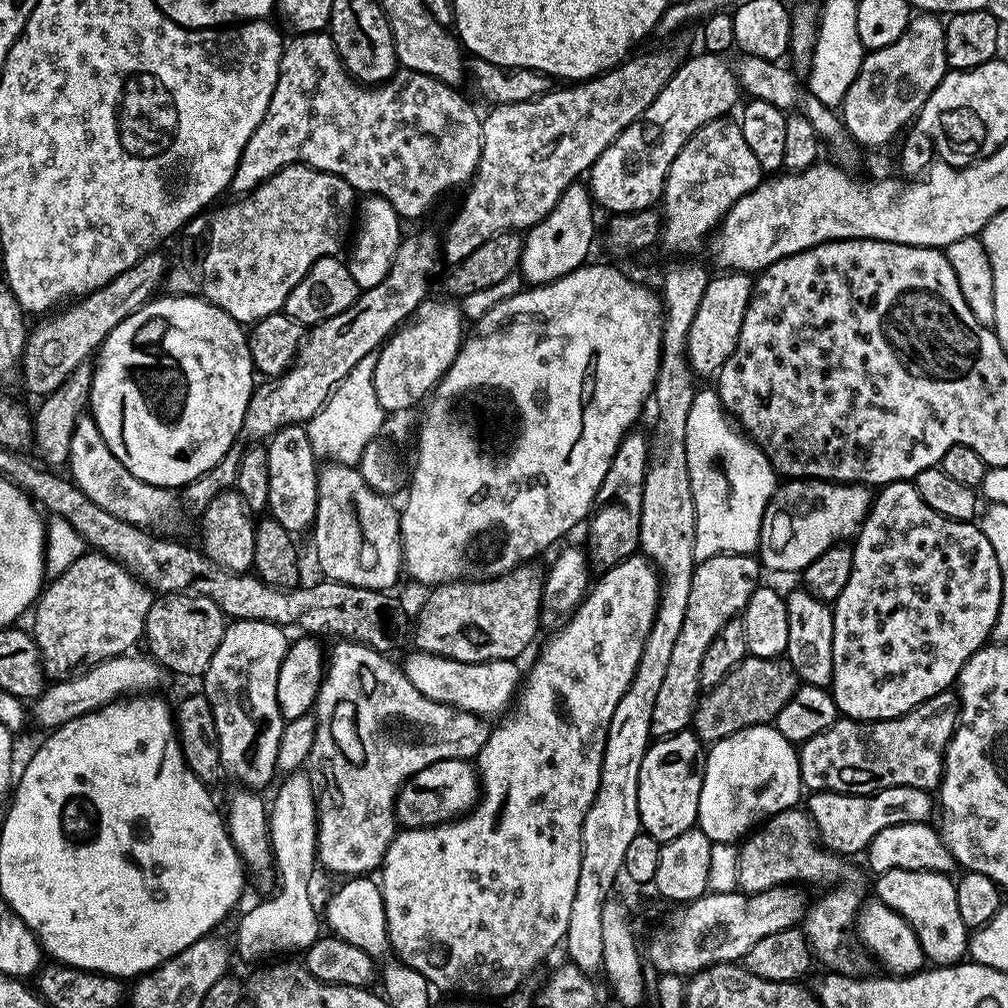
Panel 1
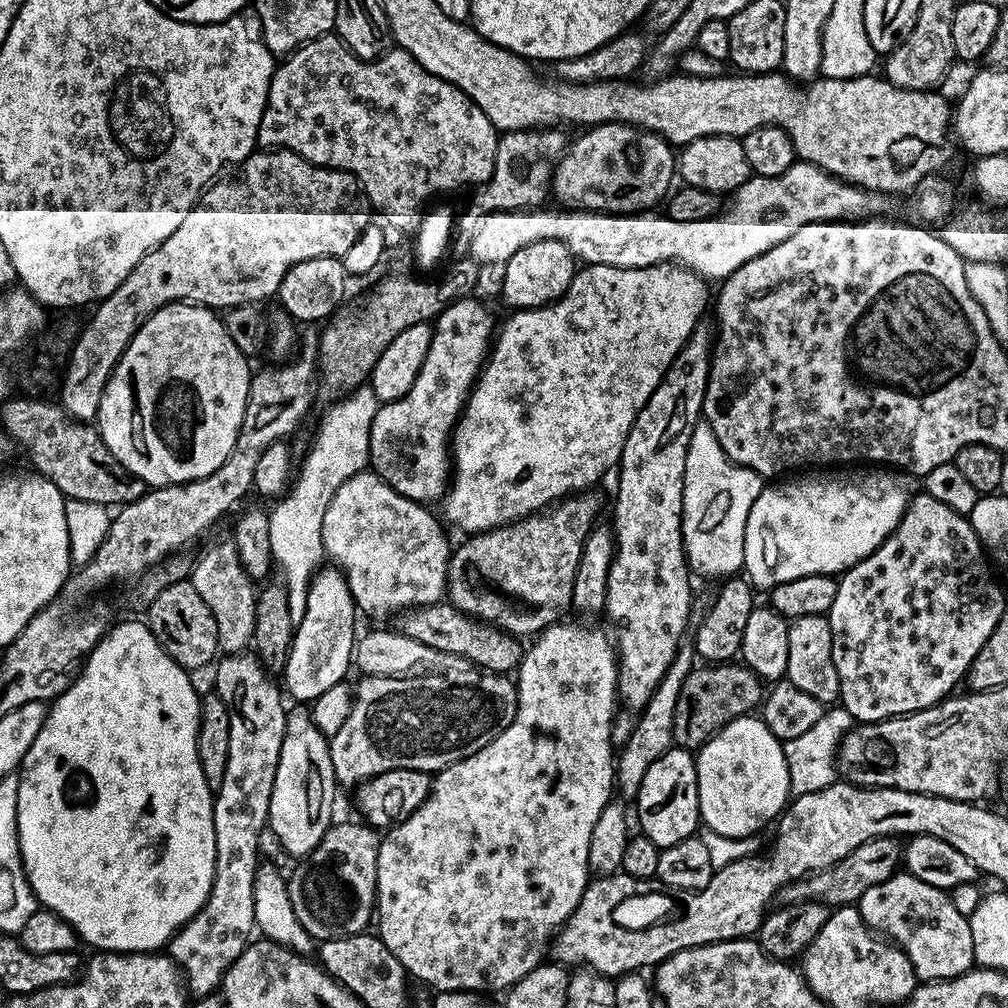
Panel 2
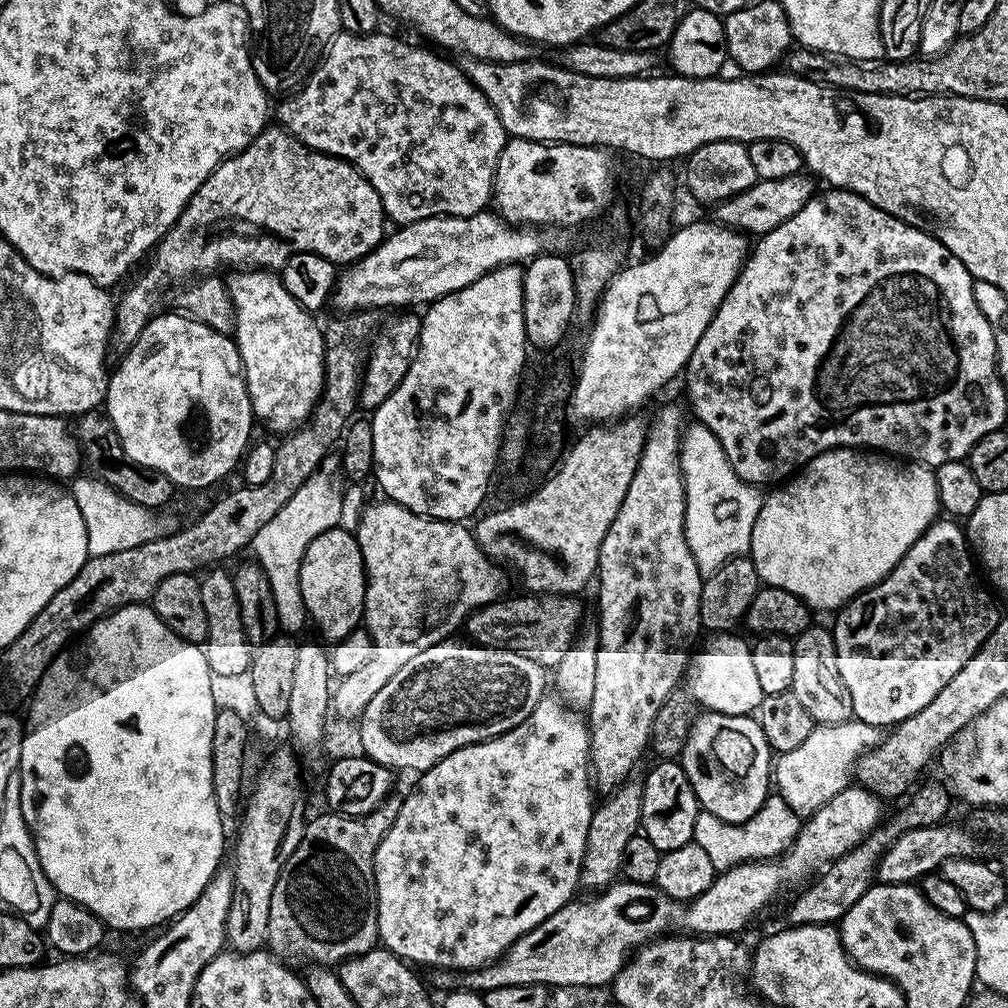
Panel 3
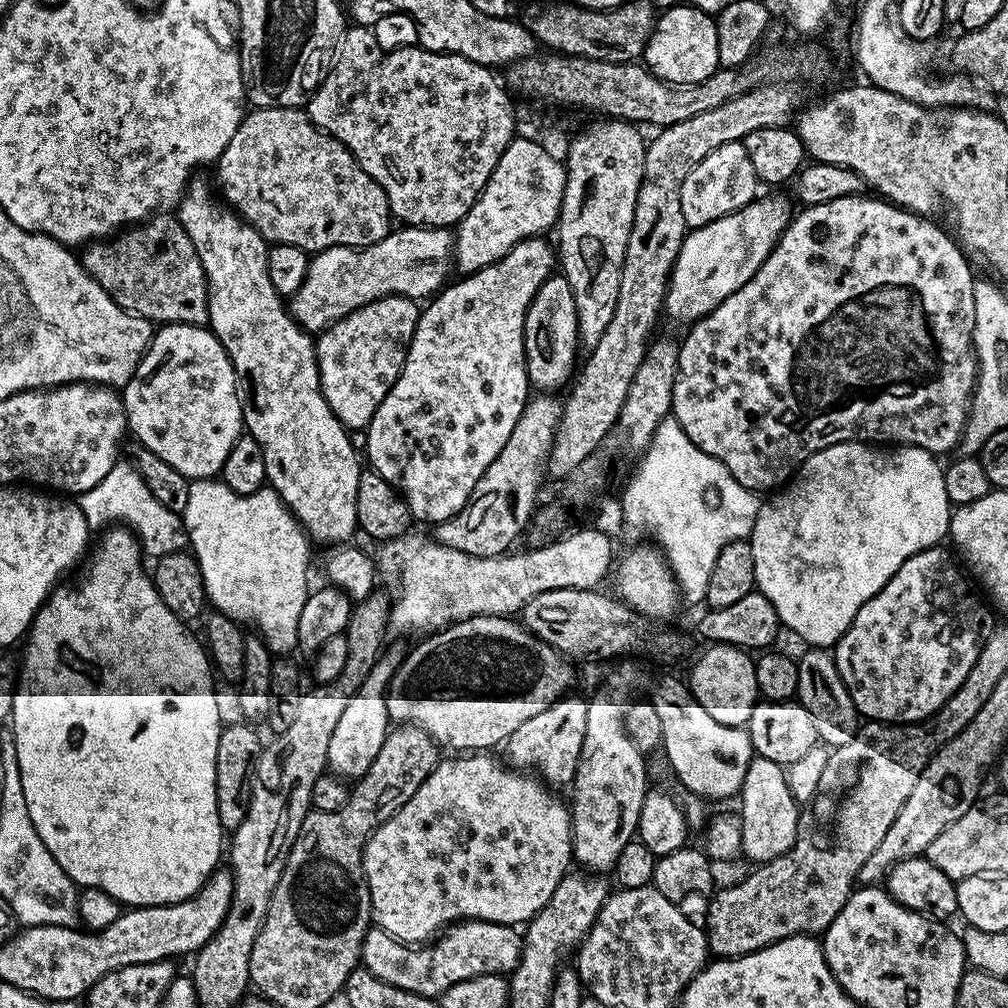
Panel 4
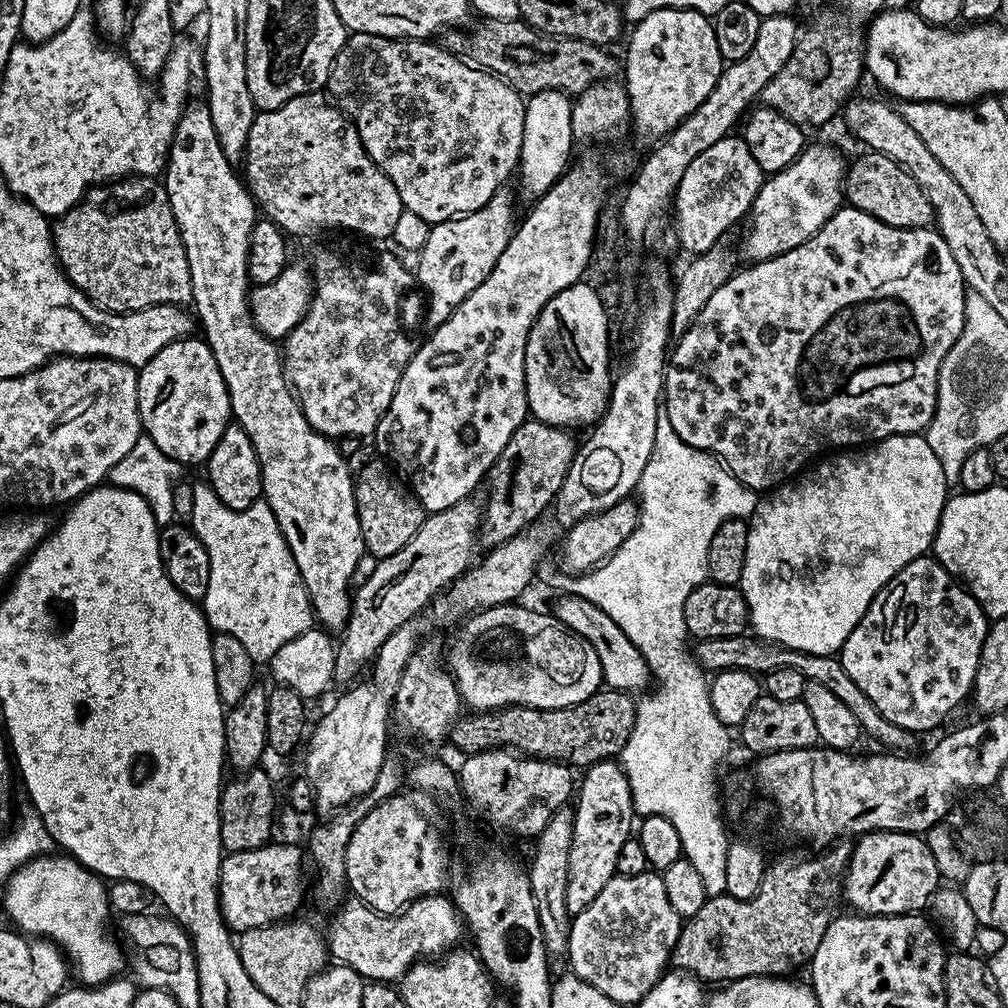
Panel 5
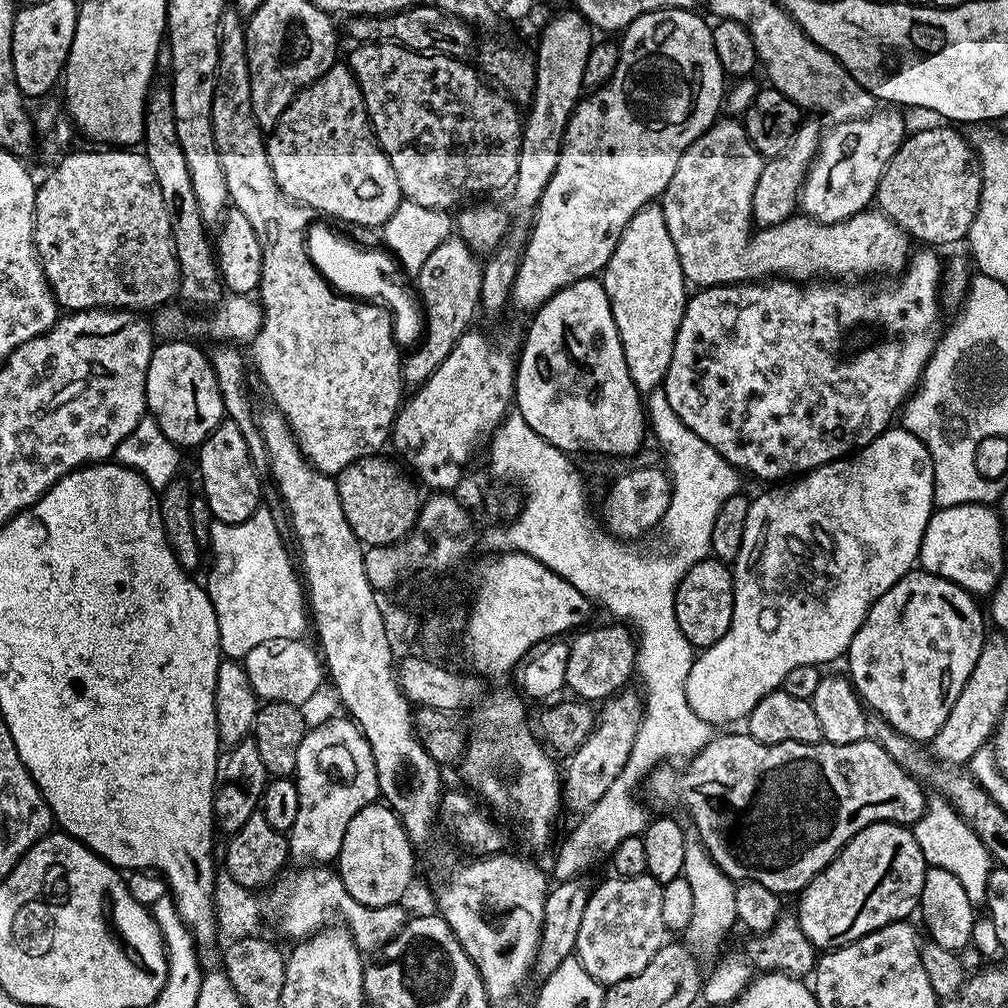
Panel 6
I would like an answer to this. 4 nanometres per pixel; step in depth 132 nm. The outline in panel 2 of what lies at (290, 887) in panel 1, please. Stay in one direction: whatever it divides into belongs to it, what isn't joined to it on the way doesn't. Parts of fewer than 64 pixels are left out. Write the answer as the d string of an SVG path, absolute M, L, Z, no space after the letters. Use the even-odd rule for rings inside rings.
M307 707L294 708L286 714L286 730L271 790L268 828L290 855L303 858L320 844L334 822L332 812L338 785L329 739L314 726Z

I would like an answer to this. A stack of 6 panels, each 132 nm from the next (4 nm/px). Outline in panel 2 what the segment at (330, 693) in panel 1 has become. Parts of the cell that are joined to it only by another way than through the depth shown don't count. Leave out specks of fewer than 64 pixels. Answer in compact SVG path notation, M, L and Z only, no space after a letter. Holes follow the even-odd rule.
M488 674L484 677L484 692L488 695L488 700L480 692L475 692L472 688L467 688L464 684L448 684L445 688L431 688L424 680L412 680L411 675L407 676L364 676L361 684L358 683L354 688L354 699L352 709L346 718L346 722L342 722L342 730L338 730L338 734L330 737L333 766L336 771L337 785L355 786L369 780L371 776L382 774L391 768L422 768L425 770L439 770L450 766L454 762L458 762L462 758L466 758L470 754L474 754L478 750L482 750L482 746L489 744L494 738L498 738L498 734L502 734L502 730L506 730L506 726L510 722L514 722L516 717L516 707L518 706L518 694L516 693L516 682L511 675L508 674Z

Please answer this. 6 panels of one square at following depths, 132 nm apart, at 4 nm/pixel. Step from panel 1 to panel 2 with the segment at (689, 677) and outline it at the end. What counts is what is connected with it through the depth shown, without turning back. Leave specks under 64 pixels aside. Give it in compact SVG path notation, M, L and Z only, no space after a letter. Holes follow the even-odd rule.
M681 643L676 656L670 662L662 682L650 698L650 702L639 713L638 719L632 725L630 738L619 749L614 760L614 784L625 796L628 802L635 801L638 790L642 786L642 778L646 778L646 770L662 758L673 748L672 735L674 734L674 706L678 706L678 690L682 690L682 682L686 682L686 674L690 674L694 667L694 648L691 643Z

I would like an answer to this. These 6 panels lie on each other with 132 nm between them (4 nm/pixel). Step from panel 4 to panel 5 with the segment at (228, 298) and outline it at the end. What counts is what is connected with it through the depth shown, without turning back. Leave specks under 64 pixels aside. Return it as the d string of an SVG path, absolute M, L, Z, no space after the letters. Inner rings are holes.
M189 103L176 124L162 183L174 210L182 246L186 250L186 262L190 262L191 307L199 327L200 324L204 327L202 336L214 354L214 362L218 362L218 370L222 370L235 423L240 424L242 430L250 434L250 442L254 442L262 470L263 499L267 500L270 510L274 510L274 518L294 554L315 619L325 629L340 630L348 623L352 612L352 575L360 564L360 555L364 556L366 552L355 506L354 472L352 468L348 469L343 454L332 445L335 443L306 422L284 375L282 352L277 341L262 334L252 320L252 311L248 308L248 251L252 228L258 219L258 205L247 183L238 172L236 177L236 172L226 154L222 154L222 142L218 142L218 134L214 134L214 122L210 122L207 103Z

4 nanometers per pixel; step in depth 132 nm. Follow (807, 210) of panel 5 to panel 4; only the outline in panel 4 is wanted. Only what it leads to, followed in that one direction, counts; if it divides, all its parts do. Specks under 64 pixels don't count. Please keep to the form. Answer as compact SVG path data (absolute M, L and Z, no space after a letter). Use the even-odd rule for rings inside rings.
M763 196L750 201L745 208L701 228L691 229L685 235L672 275L668 278L668 293L664 296L666 316L683 326L691 325L713 312L719 304L726 302L726 298L730 298L730 294L742 290L742 286L754 278L794 217L791 199Z

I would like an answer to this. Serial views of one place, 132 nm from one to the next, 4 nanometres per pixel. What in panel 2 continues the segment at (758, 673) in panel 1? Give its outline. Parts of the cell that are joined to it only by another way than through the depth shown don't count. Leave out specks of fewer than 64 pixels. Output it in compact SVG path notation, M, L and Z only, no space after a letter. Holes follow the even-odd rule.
M742 662L693 667L692 672L686 674L686 682L682 682L682 690L678 690L678 706L674 706L673 745L689 750L700 749L714 733L722 731L725 726L737 720L739 716L755 713L761 707L765 695L766 688L760 677L755 676Z

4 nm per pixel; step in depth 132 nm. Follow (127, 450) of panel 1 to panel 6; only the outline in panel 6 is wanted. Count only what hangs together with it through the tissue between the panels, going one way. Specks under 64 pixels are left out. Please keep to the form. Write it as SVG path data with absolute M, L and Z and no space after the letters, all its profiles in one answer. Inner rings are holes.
M181 338L157 343L146 374L147 411L166 438L184 450L203 444L204 439L225 419L211 359L202 349L188 342Z

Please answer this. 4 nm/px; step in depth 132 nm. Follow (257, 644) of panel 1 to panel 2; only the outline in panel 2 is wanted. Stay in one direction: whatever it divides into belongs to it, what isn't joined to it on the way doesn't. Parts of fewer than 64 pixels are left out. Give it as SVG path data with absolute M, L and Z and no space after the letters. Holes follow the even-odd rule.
M228 654L223 659L215 665L214 691L226 702L230 714L230 754L226 758L222 786L212 802L216 847L214 882L198 914L187 920L166 945L167 955L178 965L183 983L193 997L213 995L221 987L226 970L230 970L238 954L242 954L253 939L256 855L260 852L260 835L269 827L271 790L287 724L285 697L255 655Z

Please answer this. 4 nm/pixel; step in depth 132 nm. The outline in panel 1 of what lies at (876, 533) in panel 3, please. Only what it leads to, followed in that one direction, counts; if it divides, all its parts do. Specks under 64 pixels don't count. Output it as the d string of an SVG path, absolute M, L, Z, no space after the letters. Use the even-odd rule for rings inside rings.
M807 478L785 479L770 498L762 518L758 549L761 565L772 572L803 573L814 558L857 535L860 525L868 517L873 499L873 489L862 484Z

